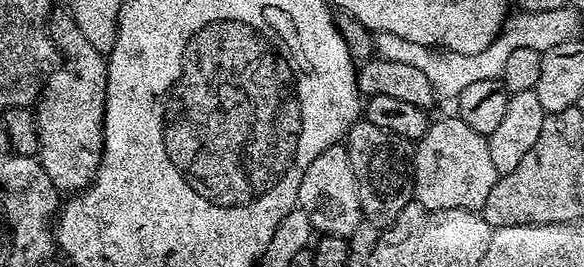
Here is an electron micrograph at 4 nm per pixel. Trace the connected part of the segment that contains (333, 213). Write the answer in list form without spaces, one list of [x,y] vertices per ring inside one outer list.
[[[345,142],[332,145],[308,165],[304,181],[300,181],[298,207],[308,213],[315,232],[322,235],[353,236],[358,226],[363,226],[364,212],[360,205],[360,193],[356,185],[356,173],[352,173],[352,161],[346,152]]]

